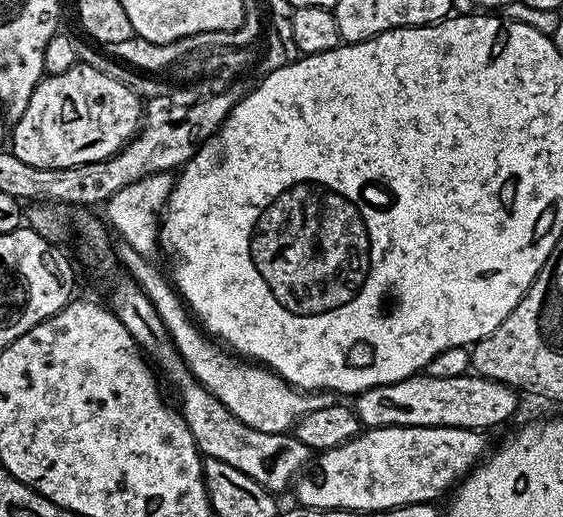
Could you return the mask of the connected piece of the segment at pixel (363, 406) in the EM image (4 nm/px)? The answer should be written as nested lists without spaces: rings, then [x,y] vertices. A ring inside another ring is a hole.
[[[479,375],[434,378],[407,377],[398,383],[370,387],[355,398],[354,408],[361,426],[377,429],[391,425],[406,427],[458,427],[489,431],[516,413],[517,390]]]

